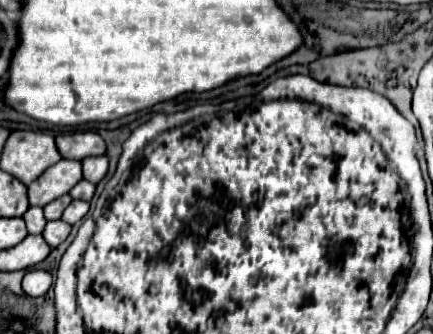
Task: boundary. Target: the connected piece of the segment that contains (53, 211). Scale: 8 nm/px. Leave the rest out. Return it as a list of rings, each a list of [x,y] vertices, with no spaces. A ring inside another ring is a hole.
[[[65,194],[63,198],[57,198],[57,200],[53,200],[53,202],[49,202],[43,210],[45,210],[45,218],[47,220],[59,220],[61,218],[61,214],[63,214],[63,210],[65,210],[65,206],[69,206],[69,202],[73,202],[73,198],[69,196],[69,194]]]

